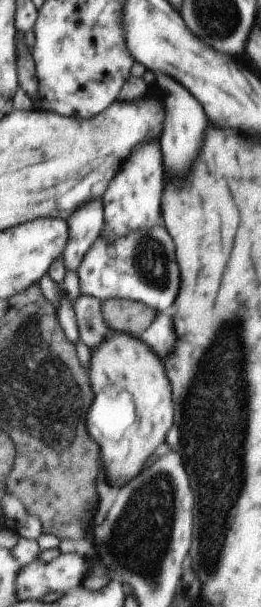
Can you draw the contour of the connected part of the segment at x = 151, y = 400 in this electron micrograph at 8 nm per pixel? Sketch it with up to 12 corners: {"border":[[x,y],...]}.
{"border":[[108,328],[87,427],[107,485],[136,476],[174,415],[160,361]]}

